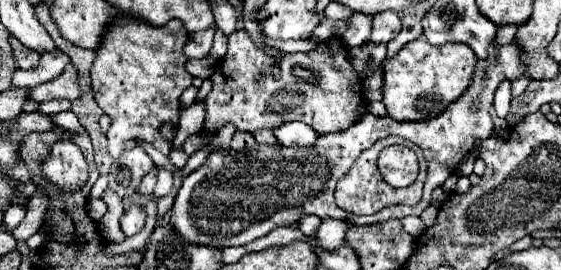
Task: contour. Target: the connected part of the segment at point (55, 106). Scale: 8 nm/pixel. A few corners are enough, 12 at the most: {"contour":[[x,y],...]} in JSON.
{"contour":[[51,100],[39,104],[39,112],[57,114],[71,108],[69,100]]}

